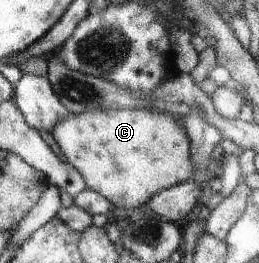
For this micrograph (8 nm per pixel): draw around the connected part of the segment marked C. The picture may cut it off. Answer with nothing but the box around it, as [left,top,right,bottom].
[51,109,196,210]

